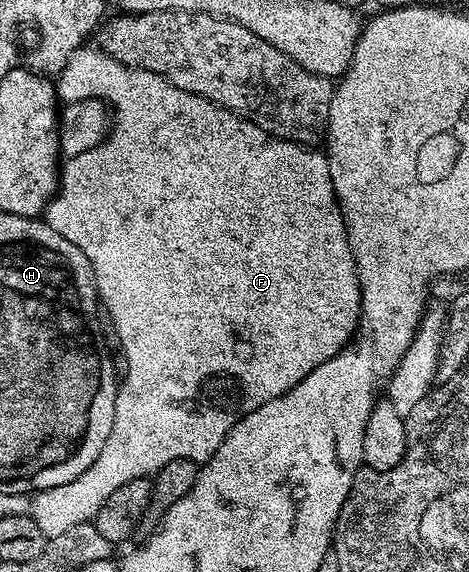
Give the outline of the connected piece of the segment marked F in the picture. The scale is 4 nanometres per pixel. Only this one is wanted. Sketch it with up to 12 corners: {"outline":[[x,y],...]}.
{"outline":[[83,45],[44,220],[126,356],[47,539],[355,336],[325,152]]}

